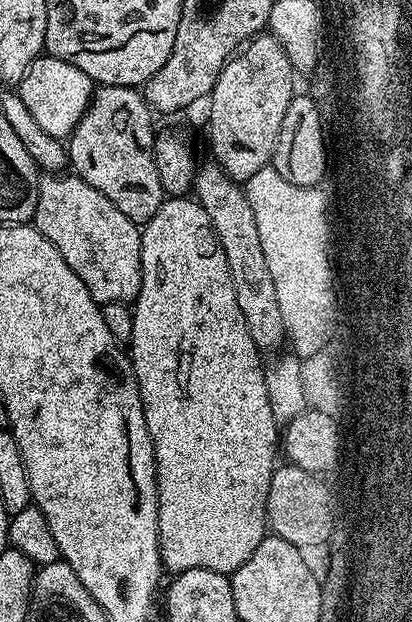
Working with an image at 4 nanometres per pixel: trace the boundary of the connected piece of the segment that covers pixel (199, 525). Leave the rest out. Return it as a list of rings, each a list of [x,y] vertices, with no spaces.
[[[167,198],[141,228],[141,290],[133,302],[131,317],[133,330],[129,341],[131,369],[135,372],[135,381],[139,387],[139,397],[143,403],[145,426],[149,430],[149,438],[155,451],[155,481],[159,487],[159,509],[157,510],[157,526],[159,527],[159,553],[163,559],[164,569],[174,574],[200,568],[201,570],[217,570],[230,574],[257,550],[257,546],[268,535],[267,495],[269,482],[275,473],[277,461],[277,445],[281,440],[281,428],[275,424],[269,406],[269,395],[266,394],[265,360],[259,356],[261,349],[255,345],[249,334],[249,326],[245,326],[245,314],[241,314],[241,306],[237,306],[237,294],[233,294],[233,278],[229,270],[229,262],[225,262],[225,250],[213,230],[213,222],[209,222],[209,214],[194,198]]]

